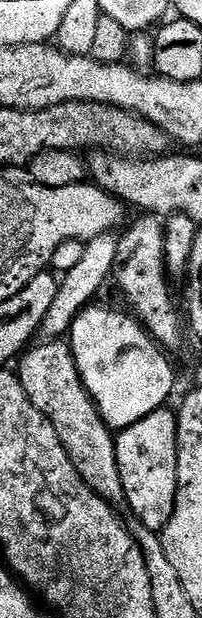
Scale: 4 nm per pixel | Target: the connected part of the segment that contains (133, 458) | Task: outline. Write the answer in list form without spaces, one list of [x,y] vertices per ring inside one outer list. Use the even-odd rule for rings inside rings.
[[[163,406],[140,418],[132,426],[117,433],[116,462],[120,466],[120,482],[124,486],[125,503],[130,504],[133,519],[148,530],[161,533],[172,518],[178,489],[178,417]]]

